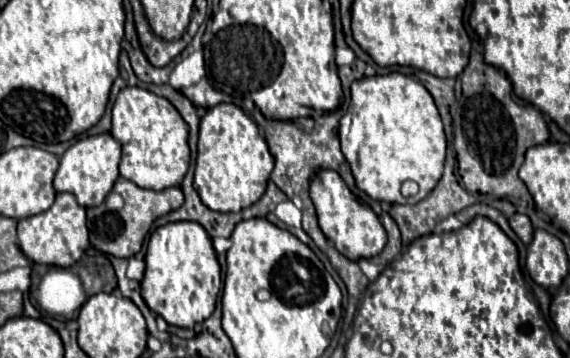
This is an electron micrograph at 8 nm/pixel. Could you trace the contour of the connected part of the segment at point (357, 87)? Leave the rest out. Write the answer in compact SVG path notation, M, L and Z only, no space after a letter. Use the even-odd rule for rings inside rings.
M388 73L354 81L348 113L340 119L338 135L356 187L376 201L414 205L442 177L446 157L442 119L428 89L408 75ZM408 179L416 181L420 191L410 199L402 199L400 185Z

